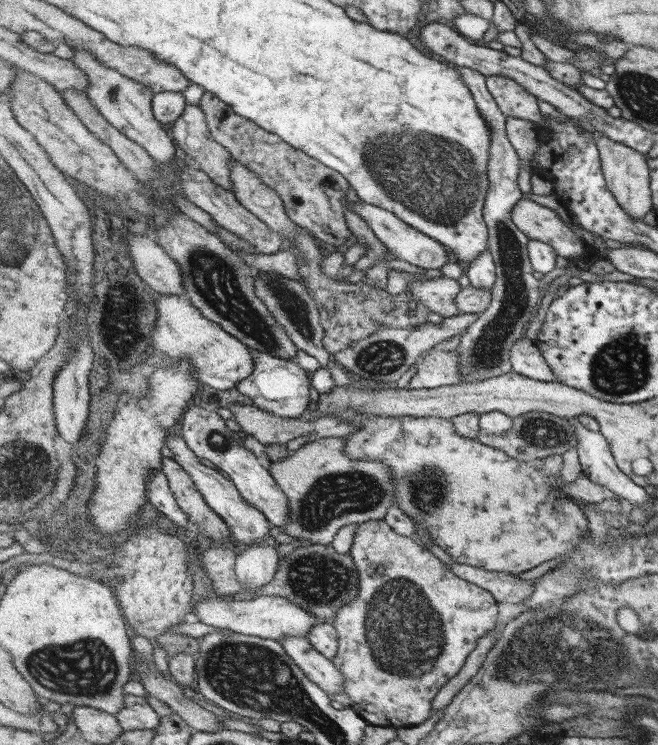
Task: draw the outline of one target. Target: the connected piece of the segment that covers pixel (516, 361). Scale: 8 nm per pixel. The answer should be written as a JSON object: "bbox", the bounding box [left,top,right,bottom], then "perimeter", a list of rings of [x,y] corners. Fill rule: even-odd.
{"bbox":[511,338,559,382],"perimeter":[[[521,338],[511,349],[513,371],[539,381],[559,382],[535,340]]]}

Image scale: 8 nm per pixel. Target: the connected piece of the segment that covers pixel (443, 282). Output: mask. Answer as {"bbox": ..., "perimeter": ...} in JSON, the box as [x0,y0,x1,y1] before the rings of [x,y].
{"bbox":[408,278,461,319],"perimeter":[[[433,278],[428,280],[415,280],[408,284],[415,301],[423,303],[433,313],[438,313],[444,319],[455,318],[461,315],[457,307],[457,295],[461,286],[453,278]]]}

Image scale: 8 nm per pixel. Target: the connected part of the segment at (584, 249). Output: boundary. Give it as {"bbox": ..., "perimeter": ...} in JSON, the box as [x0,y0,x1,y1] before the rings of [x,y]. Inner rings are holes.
{"bbox":[512,198,589,259],"perimeter":[[[528,198],[521,199],[512,212],[516,225],[527,237],[551,244],[565,259],[589,259],[589,248],[563,223],[556,209],[547,208]]]}

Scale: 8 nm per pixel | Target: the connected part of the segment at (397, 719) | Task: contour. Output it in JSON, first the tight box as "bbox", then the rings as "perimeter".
{"bbox":[332,520,499,727],"perimeter":[[[383,520],[368,521],[357,527],[354,542],[351,546],[350,555],[354,558],[356,565],[360,568],[360,595],[352,600],[351,604],[344,606],[338,612],[334,622],[338,630],[339,652],[332,660],[335,666],[344,674],[344,693],[353,702],[352,708],[370,725],[381,727],[413,727],[422,725],[425,720],[431,717],[433,701],[441,689],[461,672],[469,655],[476,650],[480,640],[495,630],[497,618],[499,618],[499,603],[489,589],[481,588],[481,585],[465,580],[457,576],[447,564],[443,563],[437,556],[434,556],[423,544],[417,543],[413,538],[397,534],[387,522]]]}

